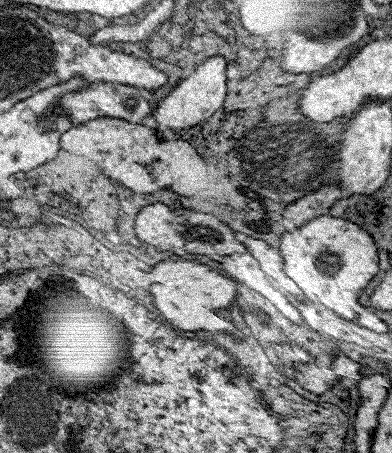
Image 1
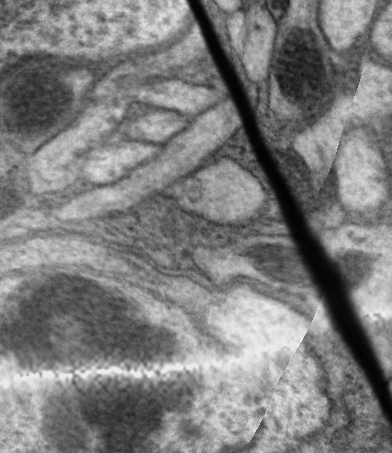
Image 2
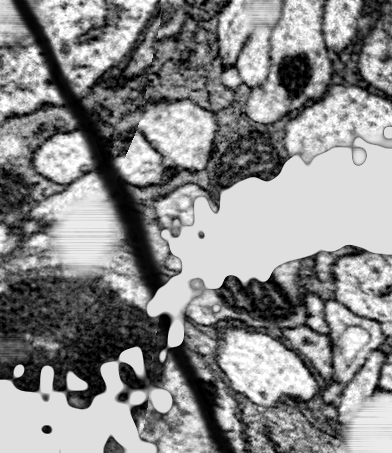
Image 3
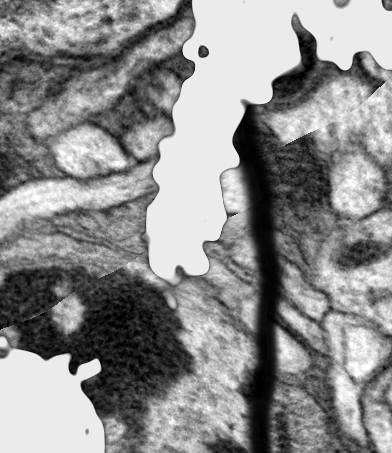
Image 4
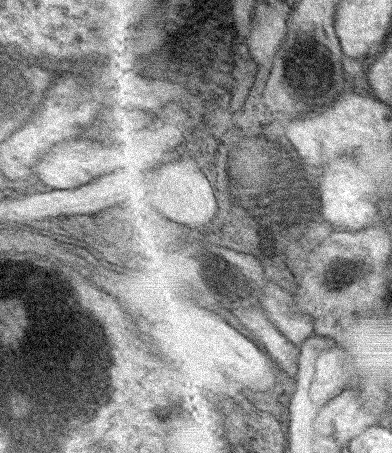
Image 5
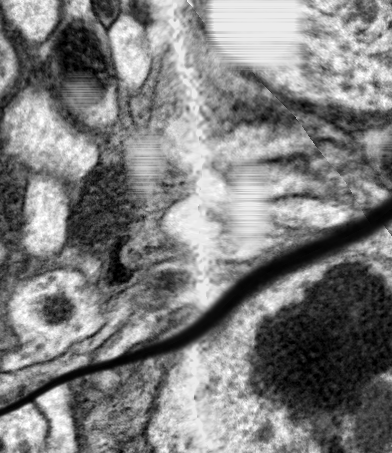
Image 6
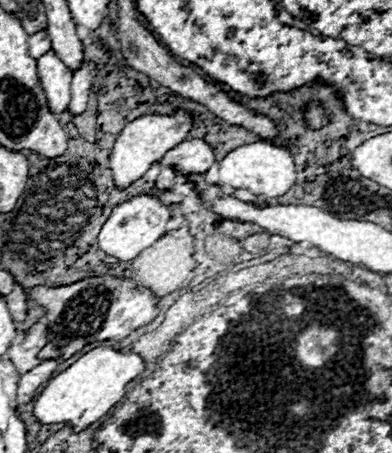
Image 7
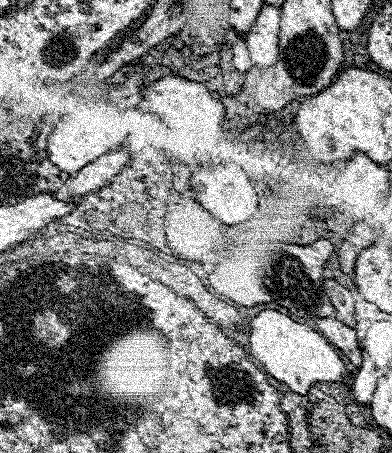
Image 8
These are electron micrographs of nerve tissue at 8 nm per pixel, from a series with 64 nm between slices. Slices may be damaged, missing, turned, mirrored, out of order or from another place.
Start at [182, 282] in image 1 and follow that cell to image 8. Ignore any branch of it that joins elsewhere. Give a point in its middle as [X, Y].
[293, 353]

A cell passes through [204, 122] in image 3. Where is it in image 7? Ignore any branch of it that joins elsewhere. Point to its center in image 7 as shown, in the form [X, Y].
[143, 142]

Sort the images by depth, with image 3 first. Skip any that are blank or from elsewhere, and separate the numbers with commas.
3, 8, 7, 4, 5, 2, 6, 1

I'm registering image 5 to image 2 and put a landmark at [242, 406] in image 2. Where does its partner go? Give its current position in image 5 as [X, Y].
[147, 422]

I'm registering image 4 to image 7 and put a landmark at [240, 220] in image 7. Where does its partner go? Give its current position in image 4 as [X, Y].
[101, 204]

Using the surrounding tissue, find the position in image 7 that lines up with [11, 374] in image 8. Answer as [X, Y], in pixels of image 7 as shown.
[360, 388]

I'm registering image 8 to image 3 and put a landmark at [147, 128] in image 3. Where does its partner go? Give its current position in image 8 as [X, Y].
[169, 113]

